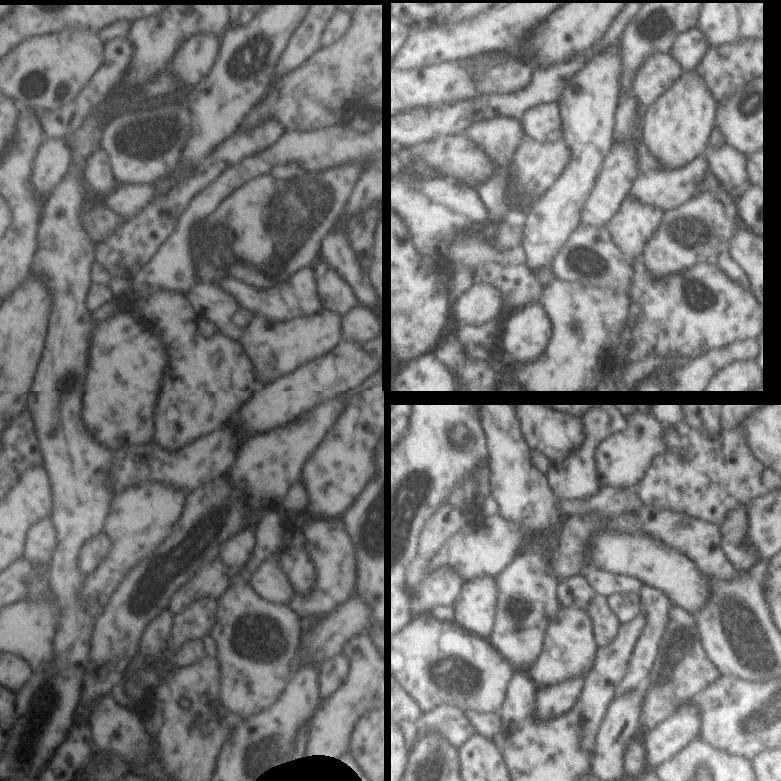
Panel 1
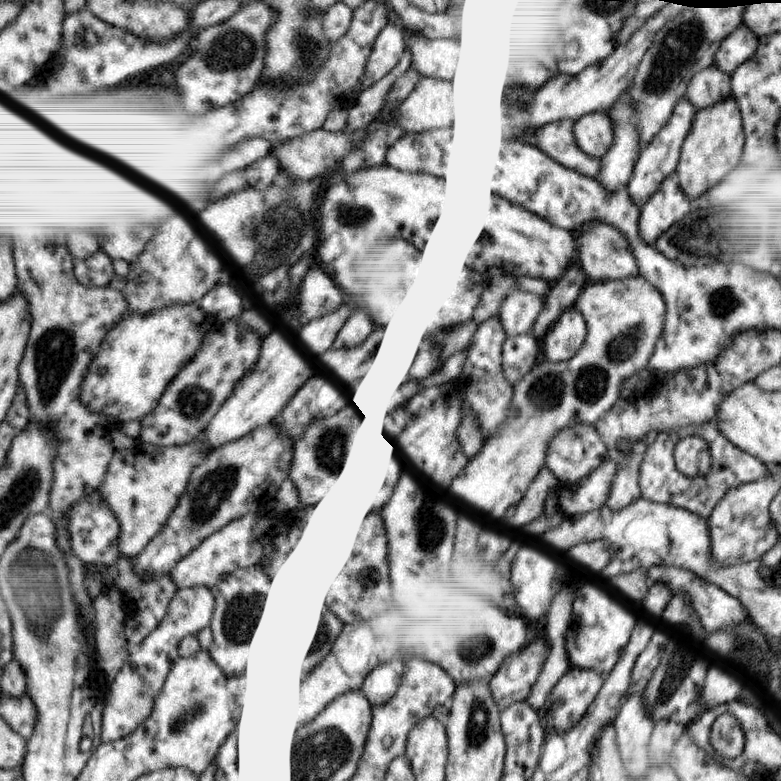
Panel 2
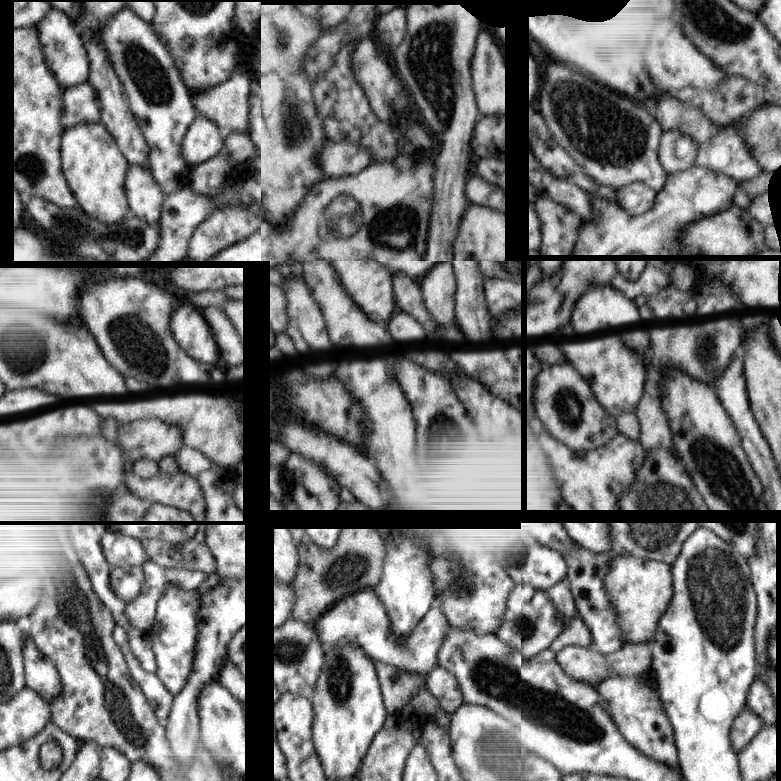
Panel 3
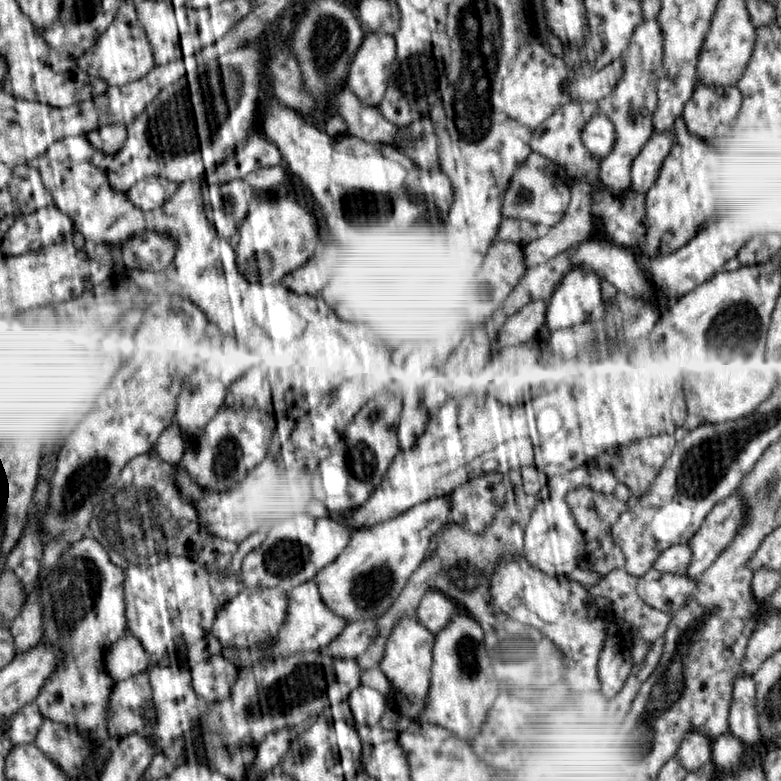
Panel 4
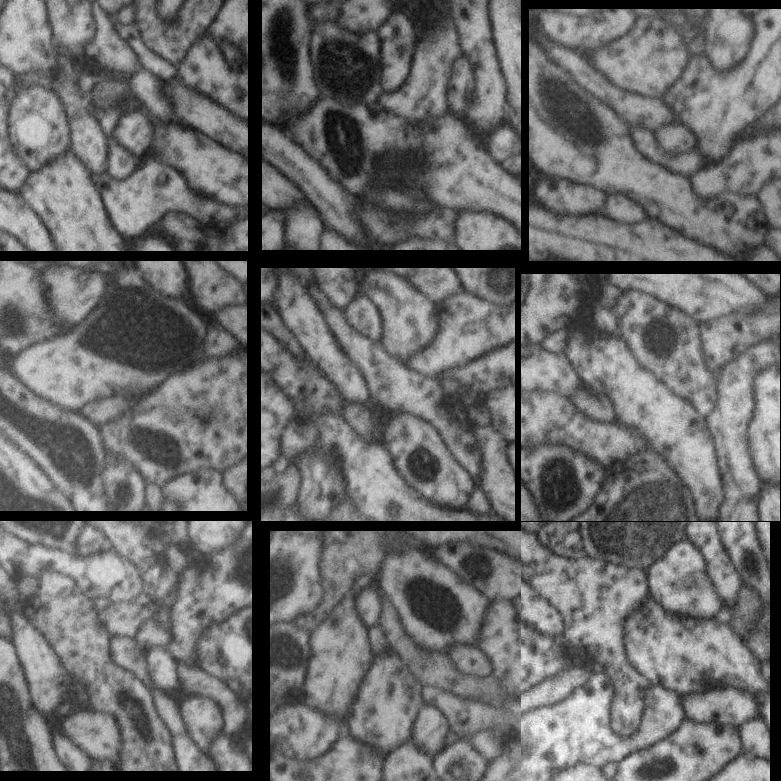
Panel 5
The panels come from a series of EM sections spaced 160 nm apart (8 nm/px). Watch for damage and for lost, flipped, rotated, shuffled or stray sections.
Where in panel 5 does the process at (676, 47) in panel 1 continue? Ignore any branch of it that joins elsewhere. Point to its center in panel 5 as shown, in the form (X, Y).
(22, 41)

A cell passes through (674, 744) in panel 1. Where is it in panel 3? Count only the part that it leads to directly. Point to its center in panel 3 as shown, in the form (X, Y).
(41, 676)

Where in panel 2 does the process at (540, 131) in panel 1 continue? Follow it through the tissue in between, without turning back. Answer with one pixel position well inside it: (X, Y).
(594, 133)

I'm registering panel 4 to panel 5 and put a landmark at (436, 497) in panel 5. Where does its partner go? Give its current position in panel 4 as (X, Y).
(350, 490)

